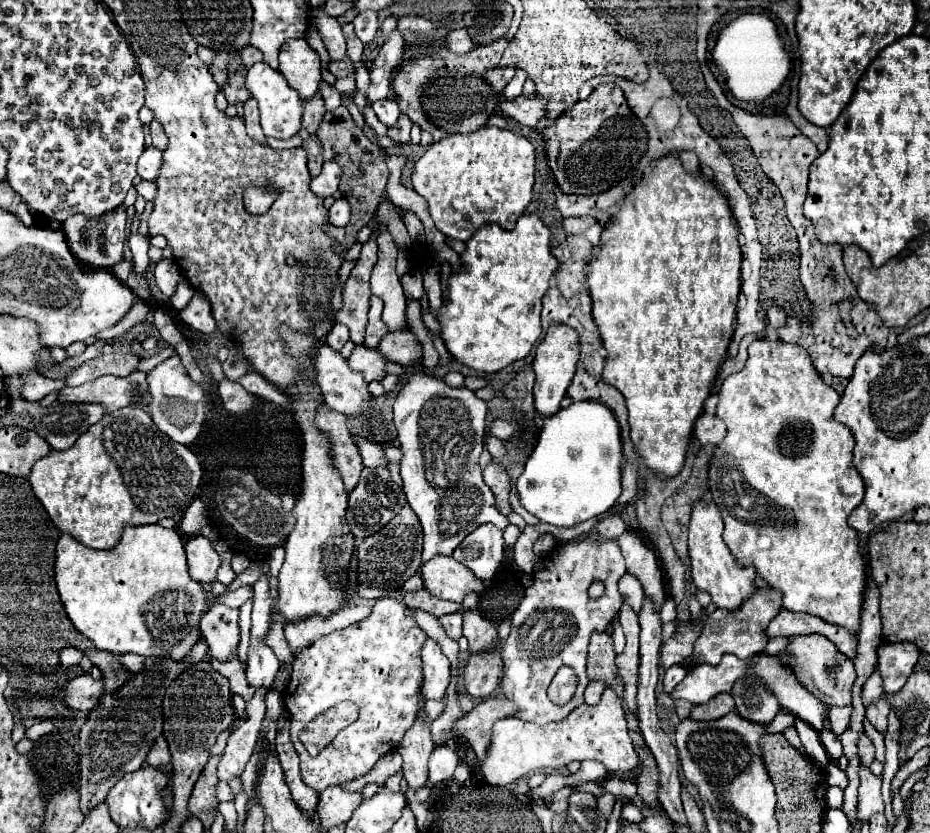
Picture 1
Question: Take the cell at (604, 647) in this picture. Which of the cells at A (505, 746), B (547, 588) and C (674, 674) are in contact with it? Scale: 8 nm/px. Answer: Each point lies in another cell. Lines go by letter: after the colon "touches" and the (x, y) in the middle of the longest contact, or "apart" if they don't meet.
A: touches (614, 691)
B: touches (587, 653)
C: apart

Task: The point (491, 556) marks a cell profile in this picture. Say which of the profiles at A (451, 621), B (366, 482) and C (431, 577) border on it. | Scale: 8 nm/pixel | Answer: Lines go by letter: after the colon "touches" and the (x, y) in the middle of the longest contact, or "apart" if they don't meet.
A: apart
B: apart
C: touches (468, 568)

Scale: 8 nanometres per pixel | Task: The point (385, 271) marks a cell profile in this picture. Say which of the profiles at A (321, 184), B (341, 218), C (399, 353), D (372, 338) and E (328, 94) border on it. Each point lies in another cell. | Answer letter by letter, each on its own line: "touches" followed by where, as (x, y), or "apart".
A: apart
B: apart
C: touches (398, 331)
D: touches (381, 311)
E: apart

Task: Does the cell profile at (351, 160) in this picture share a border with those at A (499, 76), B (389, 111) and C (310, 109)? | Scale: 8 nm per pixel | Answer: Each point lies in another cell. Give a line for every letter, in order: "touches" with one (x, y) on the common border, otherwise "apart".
A: apart
B: apart
C: touches (320, 122)

